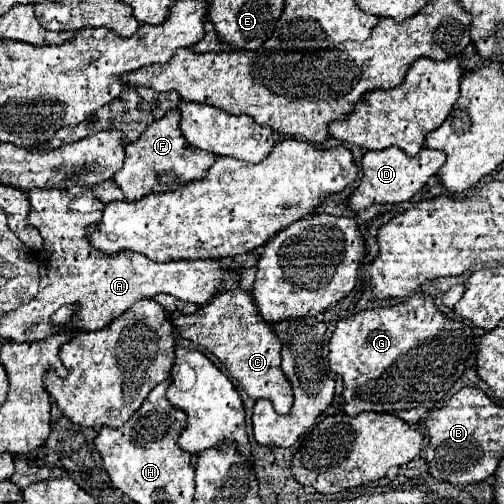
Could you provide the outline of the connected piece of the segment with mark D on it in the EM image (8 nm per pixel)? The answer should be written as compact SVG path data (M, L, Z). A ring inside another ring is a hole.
M396 146L378 150L378 152L366 152L362 158L362 174L364 174L362 184L350 194L348 208L358 212L364 208L370 208L372 204L386 204L386 202L396 204L396 202L410 200L426 184L426 180L442 168L444 160L446 160L444 152L430 150L430 148L422 148L416 156L404 154Z

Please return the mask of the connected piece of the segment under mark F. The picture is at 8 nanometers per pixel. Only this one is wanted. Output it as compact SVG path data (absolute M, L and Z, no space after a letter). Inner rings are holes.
M170 110L166 114L168 116L154 120L136 142L126 146L124 166L122 166L122 170L118 170L114 174L114 182L124 192L126 200L138 200L138 198L146 196L148 192L168 192L190 180L198 180L200 176L206 174L206 168L210 168L216 160L216 156L210 152L204 152L204 150L198 152L198 150L190 148L190 144L186 142L186 138L180 132L180 126L178 126L180 114L176 110ZM164 174L172 174L174 180L162 182Z

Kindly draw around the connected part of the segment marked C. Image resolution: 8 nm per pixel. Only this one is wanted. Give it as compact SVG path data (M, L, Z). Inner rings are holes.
M234 288L220 292L194 314L184 316L176 310L172 312L170 320L184 338L204 346L210 354L214 354L250 398L268 398L278 414L290 412L292 386L282 372L282 342L278 340L278 334L272 330L272 326L258 316L256 304L246 290Z

